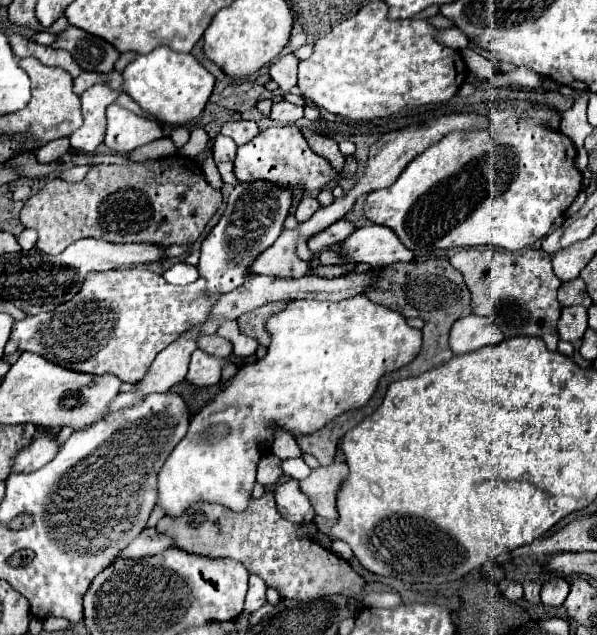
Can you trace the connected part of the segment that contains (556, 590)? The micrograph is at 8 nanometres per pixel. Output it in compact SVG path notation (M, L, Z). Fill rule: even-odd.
M556 578L556 582L546 582L540 588L540 600L548 606L562 606L562 602L566 600L570 590L568 582L560 582L560 578Z

